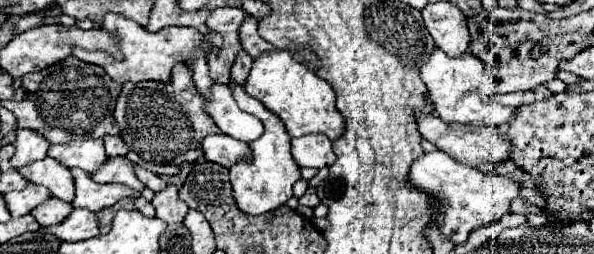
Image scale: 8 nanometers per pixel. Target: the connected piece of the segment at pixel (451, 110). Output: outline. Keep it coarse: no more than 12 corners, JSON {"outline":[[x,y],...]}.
{"outline":[[433,48],[421,66],[445,122],[497,128],[515,108],[479,96],[485,66]]}

